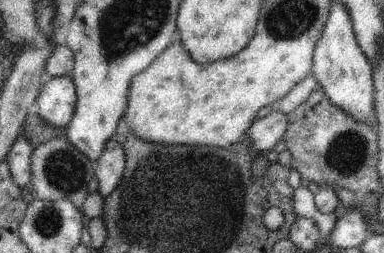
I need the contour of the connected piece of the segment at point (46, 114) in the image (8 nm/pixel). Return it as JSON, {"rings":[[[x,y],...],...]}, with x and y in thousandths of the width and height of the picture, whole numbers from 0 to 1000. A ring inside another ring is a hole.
{"rings":[[[185,292],[138,304],[96,375],[89,439],[122,494],[169,506],[198,431],[201,360]]]}

